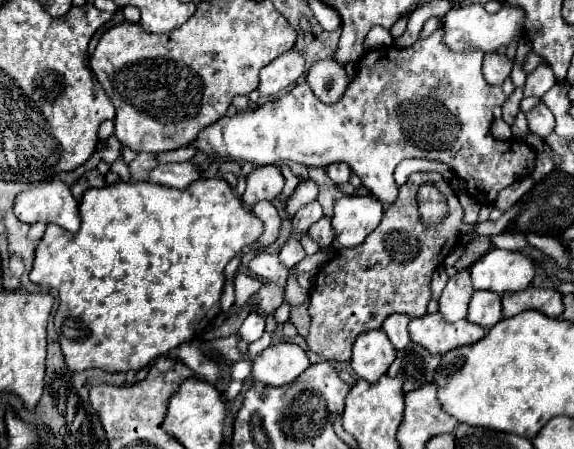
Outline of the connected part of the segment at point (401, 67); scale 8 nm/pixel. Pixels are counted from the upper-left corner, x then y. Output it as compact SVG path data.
M437 28L429 38L419 38L409 48L389 46L369 50L359 62L359 76L349 84L345 96L337 104L323 104L311 92L307 82L301 82L279 100L271 100L253 112L237 112L231 118L223 116L199 132L195 146L217 158L229 156L231 160L255 162L259 166L289 160L303 166L325 168L335 162L345 162L361 178L363 186L383 204L393 204L397 200L399 186L393 178L397 164L403 158L427 158L447 164L455 176L465 180L467 192L481 200L481 204L495 204L497 194L503 188L533 172L537 156L533 156L531 146L523 140L503 142L489 136L493 106L503 106L505 94L501 88L493 88L485 82L481 64L483 52L453 52L445 48L443 32Z

